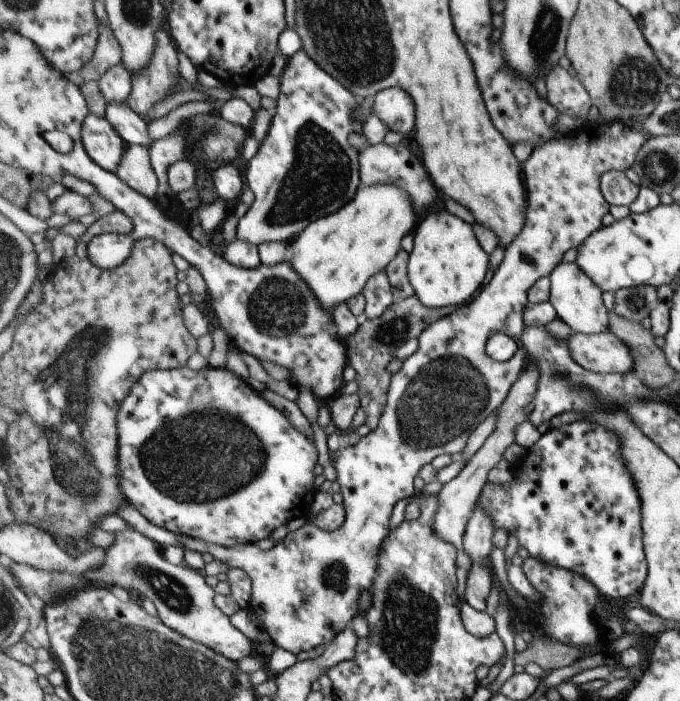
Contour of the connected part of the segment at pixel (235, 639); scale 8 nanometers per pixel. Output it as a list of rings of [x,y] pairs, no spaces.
[[[132,528],[123,532],[115,532],[115,542],[105,550],[105,564],[97,570],[87,572],[85,576],[93,576],[91,580],[115,585],[115,589],[131,590],[154,603],[158,615],[169,628],[175,629],[191,640],[206,644],[209,648],[222,653],[229,660],[239,662],[245,656],[251,656],[253,641],[247,638],[239,628],[233,626],[231,618],[219,610],[215,604],[213,582],[207,583],[199,569],[194,570],[186,564],[171,564],[165,560],[162,548],[155,547],[153,540],[143,536]]]

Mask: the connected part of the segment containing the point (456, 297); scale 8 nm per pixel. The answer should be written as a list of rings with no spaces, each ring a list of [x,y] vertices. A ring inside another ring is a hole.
[[[439,208],[422,217],[413,237],[408,270],[423,304],[428,307],[465,304],[479,292],[489,272],[489,254],[481,248],[473,226]]]

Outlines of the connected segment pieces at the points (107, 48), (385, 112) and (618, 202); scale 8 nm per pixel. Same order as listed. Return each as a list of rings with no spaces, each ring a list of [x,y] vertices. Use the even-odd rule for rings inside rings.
[[[99,22],[98,47],[94,58],[77,72],[65,74],[67,80],[78,84],[80,87],[87,82],[98,82],[98,80],[113,66],[123,62],[123,48],[117,38],[110,22]]]
[[[403,88],[382,90],[373,97],[373,104],[371,112],[387,120],[393,132],[399,130],[403,134],[409,134],[411,130],[415,130],[417,108],[413,108],[413,98]]]
[[[609,171],[601,178],[600,188],[611,206],[630,207],[640,195],[641,187],[624,171]]]

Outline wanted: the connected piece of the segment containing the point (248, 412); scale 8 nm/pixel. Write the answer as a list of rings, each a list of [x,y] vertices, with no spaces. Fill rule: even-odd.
[[[187,366],[147,371],[130,390],[123,408],[119,410],[117,428],[119,428],[118,437],[121,438],[118,449],[119,472],[121,472],[121,488],[125,494],[125,501],[133,508],[137,508],[151,524],[173,532],[173,534],[185,534],[185,536],[225,548],[239,547],[255,544],[257,540],[268,538],[273,530],[277,530],[279,526],[285,526],[290,520],[295,518],[308,520],[312,514],[316,496],[315,480],[317,480],[317,476],[315,476],[315,466],[317,466],[315,442],[295,426],[290,416],[275,408],[275,405],[272,405],[266,397],[260,395],[254,389],[251,381],[237,376],[227,367],[208,366],[196,371]]]

